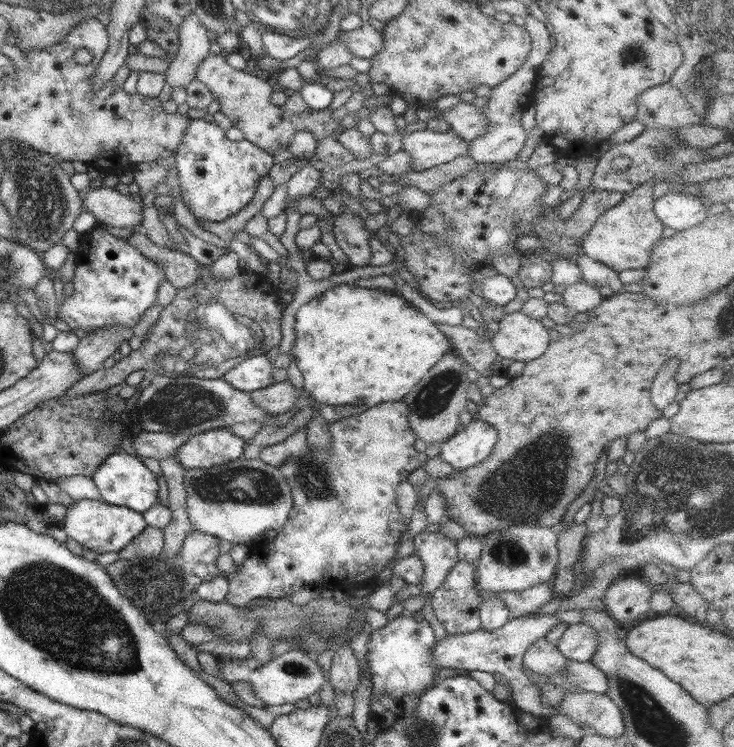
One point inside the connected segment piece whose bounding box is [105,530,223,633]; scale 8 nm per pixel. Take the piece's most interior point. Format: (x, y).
(158, 585)

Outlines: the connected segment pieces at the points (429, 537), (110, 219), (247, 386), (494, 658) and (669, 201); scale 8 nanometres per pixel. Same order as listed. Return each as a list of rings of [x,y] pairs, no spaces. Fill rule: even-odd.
[[[425,530],[413,538],[414,553],[424,565],[424,574],[415,590],[434,593],[447,578],[450,569],[459,561],[457,541],[446,537],[440,531]]]
[[[98,187],[95,189],[82,189],[79,192],[79,197],[83,206],[83,210],[93,215],[98,225],[114,226],[116,228],[124,228],[136,226],[134,232],[142,231],[142,213],[143,204],[139,196],[128,194],[122,188],[104,188]]]
[[[252,356],[228,371],[222,379],[233,388],[249,394],[275,384],[272,369],[268,356]]]
[[[554,614],[528,615],[510,619],[498,630],[475,630],[457,635],[447,635],[434,643],[431,656],[433,664],[438,670],[442,668],[464,668],[464,670],[480,670],[480,672],[499,672],[510,683],[513,691],[514,704],[522,711],[534,716],[546,718],[557,714],[557,706],[549,707],[541,703],[541,691],[536,688],[532,679],[528,678],[522,670],[523,656],[526,649],[539,638],[545,637],[550,630],[561,623]]]
[[[670,189],[662,197],[655,199],[653,209],[660,222],[668,228],[683,231],[702,222],[707,217],[708,208],[698,197]]]

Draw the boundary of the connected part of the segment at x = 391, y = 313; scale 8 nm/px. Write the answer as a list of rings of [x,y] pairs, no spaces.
[[[344,283],[304,304],[296,314],[294,330],[296,346],[292,351],[296,365],[304,374],[303,392],[318,404],[330,406],[366,404],[369,409],[380,403],[404,401],[404,396],[418,384],[418,380],[453,350],[452,343],[437,324],[400,294],[380,289],[352,288]]]

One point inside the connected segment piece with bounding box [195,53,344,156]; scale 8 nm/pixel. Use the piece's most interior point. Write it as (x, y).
(245, 99)

